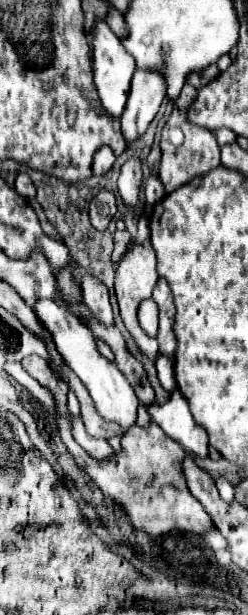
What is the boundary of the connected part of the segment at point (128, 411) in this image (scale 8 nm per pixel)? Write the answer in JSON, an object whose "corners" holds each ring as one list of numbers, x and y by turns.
{"corners":[[39,298,33,304,33,312,35,312,37,320,41,322,41,326,49,332,49,336,51,336,57,352,65,360,65,364,79,376,79,380,89,390,89,394,91,394,91,398,95,402,97,412,105,420,121,424,125,430,131,428,135,424,135,418,137,418,137,406,139,406,137,396,133,394,131,384,121,374,117,364,109,362,107,358,103,358,99,354,97,342,95,342,93,334,89,332,89,328,75,314,71,314,71,310,67,306,59,306,57,302,53,302,49,298]]}

